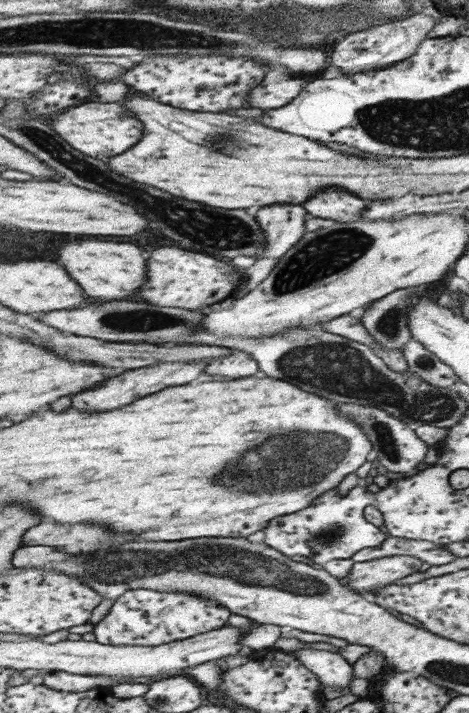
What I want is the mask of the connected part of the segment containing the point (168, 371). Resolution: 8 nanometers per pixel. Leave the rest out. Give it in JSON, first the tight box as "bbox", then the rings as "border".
{"bbox":[73,362,205,412],"border":[[[169,362],[169,364],[157,364],[157,366],[149,366],[149,368],[139,368],[139,370],[129,370],[117,378],[107,380],[105,384],[89,390],[89,392],[81,392],[77,396],[73,396],[73,406],[79,408],[81,412],[105,412],[105,410],[117,410],[127,406],[129,402],[135,402],[143,396],[149,396],[153,392],[159,392],[167,386],[173,384],[187,384],[193,382],[197,378],[201,378],[205,374],[205,362],[197,364],[195,362]]]}

